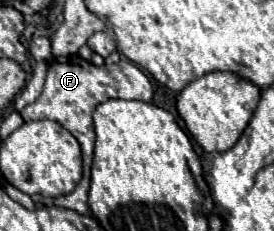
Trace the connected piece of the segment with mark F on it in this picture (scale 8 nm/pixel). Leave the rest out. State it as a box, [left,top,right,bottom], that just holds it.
[21,56,153,214]

